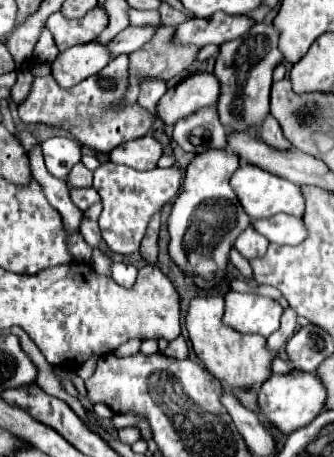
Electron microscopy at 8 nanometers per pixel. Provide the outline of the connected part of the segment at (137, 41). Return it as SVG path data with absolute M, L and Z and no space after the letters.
M145 25L145 27L127 27L125 31L121 31L111 43L109 43L109 49L113 49L113 57L125 53L133 53L137 49L141 49L141 45L149 43L151 37L155 35L155 31L161 27L159 25Z

